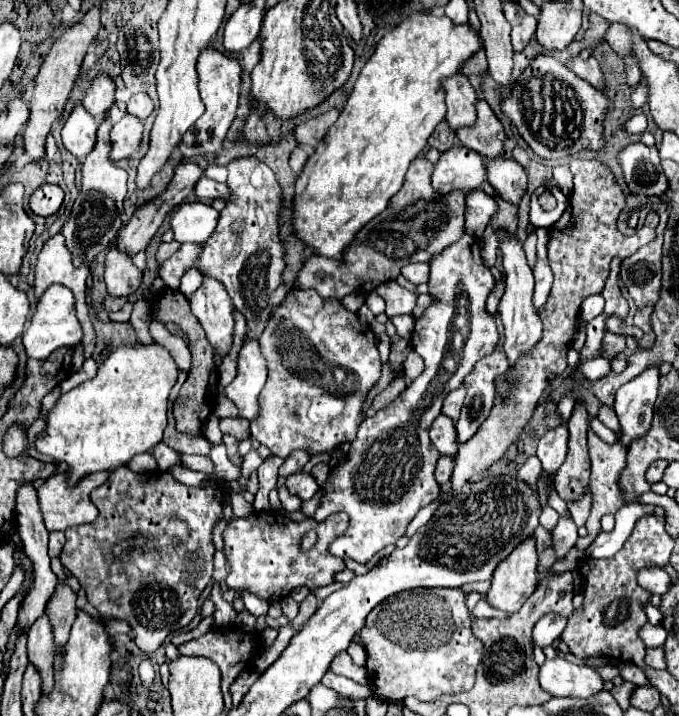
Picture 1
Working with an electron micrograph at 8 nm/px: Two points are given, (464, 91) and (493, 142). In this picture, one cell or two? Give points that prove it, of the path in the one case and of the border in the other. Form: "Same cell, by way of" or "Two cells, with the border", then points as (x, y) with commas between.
Two cells, with the border (456, 131), (457, 129), (462, 128), (472, 128), (472, 126), (476, 125), (476, 106), (477, 103), (480, 101), (480, 98)

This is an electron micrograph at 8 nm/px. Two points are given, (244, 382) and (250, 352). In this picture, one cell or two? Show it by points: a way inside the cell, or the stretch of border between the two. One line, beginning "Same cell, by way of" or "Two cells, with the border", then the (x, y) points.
Same cell, by way of (250, 372)

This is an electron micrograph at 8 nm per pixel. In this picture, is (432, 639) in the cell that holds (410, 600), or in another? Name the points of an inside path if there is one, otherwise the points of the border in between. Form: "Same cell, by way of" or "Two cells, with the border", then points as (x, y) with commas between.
Same cell, by way of (421, 632)

